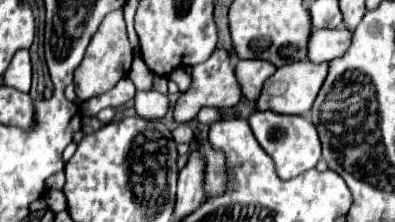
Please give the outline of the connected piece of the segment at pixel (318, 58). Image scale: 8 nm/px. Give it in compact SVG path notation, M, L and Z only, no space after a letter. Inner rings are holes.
M336 28L336 30L314 30L308 42L308 58L312 62L330 62L346 54L352 44L352 30Z

